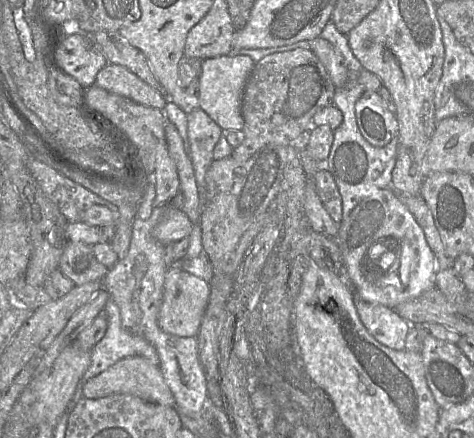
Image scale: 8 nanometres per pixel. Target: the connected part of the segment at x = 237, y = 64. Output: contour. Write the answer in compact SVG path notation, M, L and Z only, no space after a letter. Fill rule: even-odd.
M222 55L202 60L199 76L199 107L204 110L222 130L239 130L244 126L241 114L242 93L255 62L248 55Z

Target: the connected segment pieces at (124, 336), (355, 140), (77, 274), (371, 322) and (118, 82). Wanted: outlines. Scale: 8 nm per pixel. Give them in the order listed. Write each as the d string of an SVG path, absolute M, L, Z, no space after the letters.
M112 300L106 303L103 314L107 317L108 327L103 338L91 349L91 364L80 383L86 383L117 361L130 356L140 356L159 365L156 349L143 337L123 328L119 307Z
M360 86L336 88L333 104L343 114L343 122L333 131L334 139L326 161L321 167L333 176L342 198L342 219L346 219L358 202L376 189L388 188L392 182L392 171L397 160L398 138L394 137L384 147L375 147L361 135L355 117L356 101L364 93Z
M68 242L60 257L58 269L75 286L101 281L108 271L108 268L96 259L92 245L83 242Z
M354 292L354 304L367 331L382 345L393 349L405 349L405 340L411 324L394 309L362 300Z
M108 63L97 74L95 85L132 101L163 110L168 100L126 67Z

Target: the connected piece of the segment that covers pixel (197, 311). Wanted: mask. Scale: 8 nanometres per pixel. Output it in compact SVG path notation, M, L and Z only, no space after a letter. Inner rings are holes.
M172 265L164 275L162 303L157 322L162 331L182 337L196 337L210 294L210 284L203 279Z

